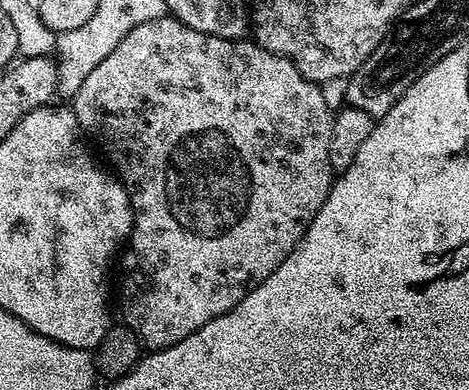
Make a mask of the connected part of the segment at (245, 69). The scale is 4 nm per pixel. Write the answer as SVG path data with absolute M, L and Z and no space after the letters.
M172 16L147 20L147 24L131 28L131 32L119 40L119 48L115 48L115 52L111 52L111 56L107 56L107 60L100 62L91 76L83 80L79 92L71 99L73 115L79 120L82 131L88 137L90 134L109 157L108 165L129 194L133 209L133 228L127 239L129 255L125 258L125 275L121 278L121 314L125 317L122 318L124 325L134 330L146 347L164 348L179 344L179 340L191 336L203 328L203 324L234 310L239 300L263 284L263 280L276 272L279 264L283 264L283 260L301 243L335 181L330 155L335 114L333 110L329 111L329 102L321 90L324 89L318 83L302 76L290 58L273 54L256 40L211 36L189 28Z

